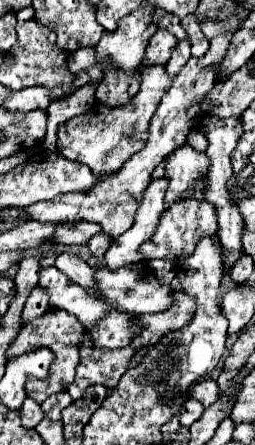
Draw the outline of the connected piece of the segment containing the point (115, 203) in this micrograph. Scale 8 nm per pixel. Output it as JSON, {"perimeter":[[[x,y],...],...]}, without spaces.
{"perimeter":[[[221,34],[221,38],[213,38],[213,42],[203,58],[191,58],[181,68],[181,72],[173,80],[171,90],[163,96],[157,112],[151,118],[151,128],[149,128],[151,132],[149,132],[149,140],[147,140],[145,148],[141,152],[133,154],[123,164],[123,168],[117,174],[113,174],[113,178],[101,180],[97,186],[93,186],[93,190],[87,190],[87,192],[73,192],[73,194],[65,194],[61,198],[53,198],[47,202],[35,202],[33,206],[27,206],[29,220],[35,220],[35,222],[77,222],[77,220],[97,222],[97,224],[101,224],[105,234],[109,234],[111,238],[117,238],[125,230],[129,230],[129,226],[133,226],[133,222],[135,222],[137,206],[143,198],[145,186],[149,186],[149,182],[151,182],[153,168],[169,152],[173,152],[177,146],[181,146],[185,142],[187,134],[195,128],[195,122],[197,122],[199,110],[201,110],[201,102],[205,100],[205,94],[209,94],[209,90],[213,88],[213,84],[217,80],[215,66],[221,64],[221,58],[225,56],[225,52],[229,48],[231,38],[233,38],[233,34]]]}

